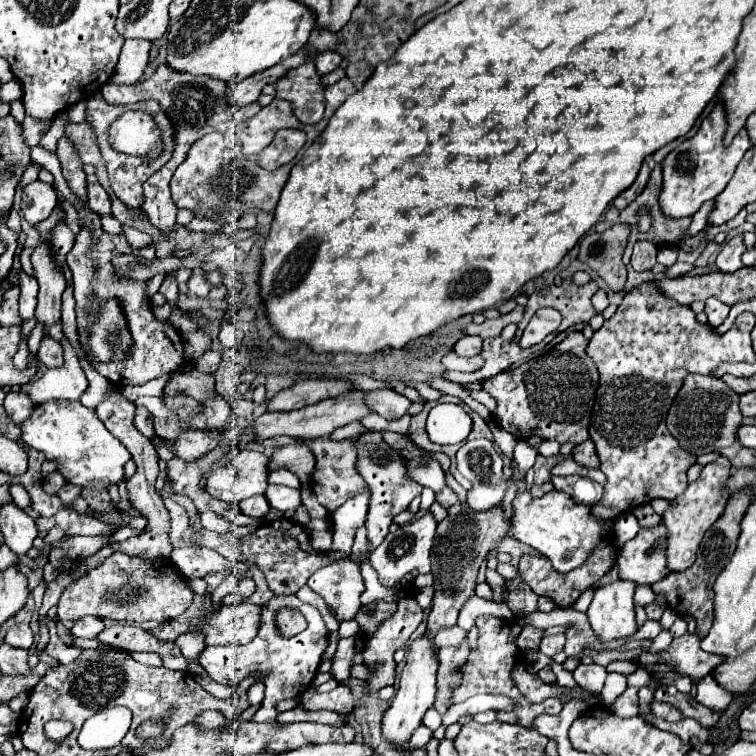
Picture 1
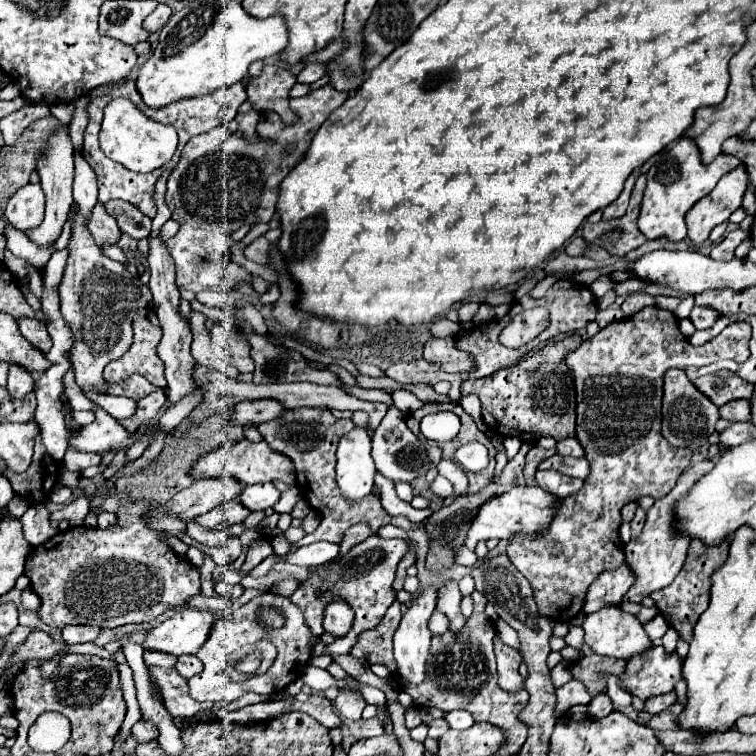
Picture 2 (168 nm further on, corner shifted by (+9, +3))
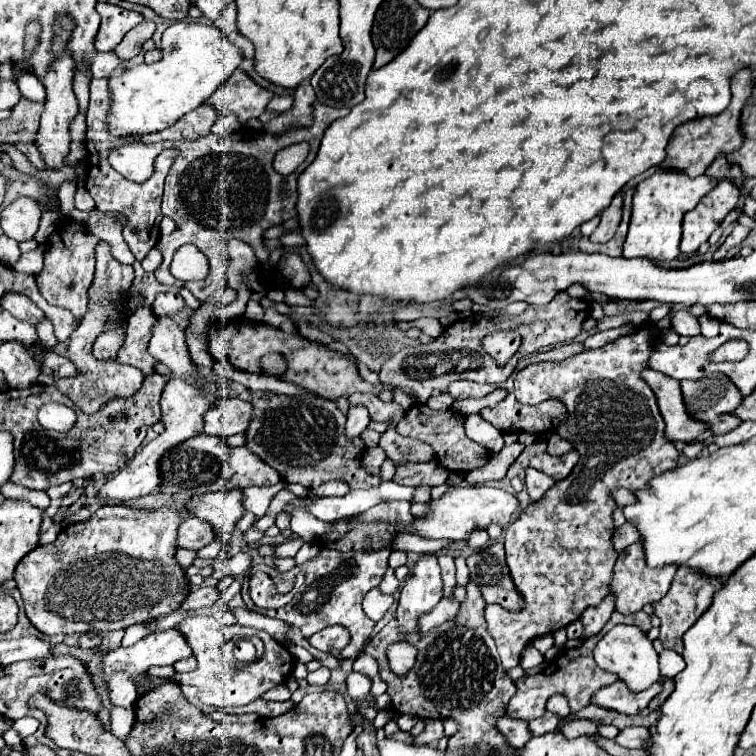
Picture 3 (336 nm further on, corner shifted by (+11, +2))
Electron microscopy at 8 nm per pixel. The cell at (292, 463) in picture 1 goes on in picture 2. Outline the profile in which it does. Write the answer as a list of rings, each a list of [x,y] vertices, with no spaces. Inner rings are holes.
[[[247,439],[239,441],[237,445],[225,445],[221,447],[219,451],[215,453],[209,453],[205,457],[201,457],[191,473],[195,475],[195,479],[205,479],[205,477],[227,477],[231,475],[231,479],[239,479],[243,485],[253,485],[253,483],[263,483],[263,481],[275,481],[275,479],[281,479],[285,481],[289,487],[295,487],[297,485],[297,479],[295,479],[295,465],[291,463],[291,459],[279,451],[271,451],[269,443],[261,441],[261,443],[251,443]]]

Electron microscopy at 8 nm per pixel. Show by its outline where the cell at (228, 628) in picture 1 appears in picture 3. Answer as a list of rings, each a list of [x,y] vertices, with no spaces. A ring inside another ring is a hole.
[[[175,628],[157,630],[157,632],[149,634],[147,638],[139,640],[137,644],[133,644],[129,648],[117,648],[117,650],[109,652],[101,660],[101,666],[103,666],[103,680],[105,680],[107,688],[109,688],[109,700],[111,700],[111,704],[123,706],[127,710],[133,710],[133,702],[140,697],[133,680],[139,674],[147,672],[151,666],[171,666],[177,660],[185,660],[189,656],[191,656],[191,648],[189,648],[189,644],[185,644],[185,638]]]

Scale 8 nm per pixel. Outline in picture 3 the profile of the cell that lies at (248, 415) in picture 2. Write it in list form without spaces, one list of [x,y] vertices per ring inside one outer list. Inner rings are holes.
[[[223,398],[217,400],[203,414],[203,434],[213,434],[219,438],[233,436],[237,432],[245,432],[249,426],[251,408],[239,398]]]

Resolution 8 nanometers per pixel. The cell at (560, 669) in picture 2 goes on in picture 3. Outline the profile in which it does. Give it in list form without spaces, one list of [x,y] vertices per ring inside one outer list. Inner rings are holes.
[[[551,696],[549,704],[547,704],[547,710],[553,712],[555,716],[559,716],[559,718],[567,718],[571,714],[569,706],[565,704],[565,696]]]

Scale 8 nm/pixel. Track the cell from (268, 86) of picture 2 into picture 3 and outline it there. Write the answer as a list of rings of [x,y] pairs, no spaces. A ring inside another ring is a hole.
[[[235,70],[217,92],[205,104],[211,104],[217,108],[219,116],[235,114],[239,124],[247,124],[251,118],[257,118],[265,112],[267,102],[273,98],[273,94],[261,86],[257,86],[245,72]]]

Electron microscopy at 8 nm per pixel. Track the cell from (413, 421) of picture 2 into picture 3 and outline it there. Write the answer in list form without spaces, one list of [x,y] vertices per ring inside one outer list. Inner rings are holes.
[[[415,404],[409,412],[405,412],[401,422],[397,424],[397,432],[401,436],[411,436],[411,438],[417,438],[417,440],[423,440],[425,444],[429,444],[435,450],[437,462],[443,468],[447,468],[449,472],[471,472],[471,470],[483,466],[485,460],[489,458],[487,450],[481,444],[477,444],[465,436],[463,416],[453,410],[437,412],[437,410],[431,410],[427,404]]]

